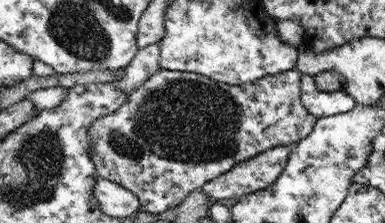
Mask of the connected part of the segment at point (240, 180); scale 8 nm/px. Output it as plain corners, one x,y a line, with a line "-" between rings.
294,144
276,146
254,155
205,183
200,191
208,200
217,202
221,199
242,198
248,193
264,190
280,177
294,147

